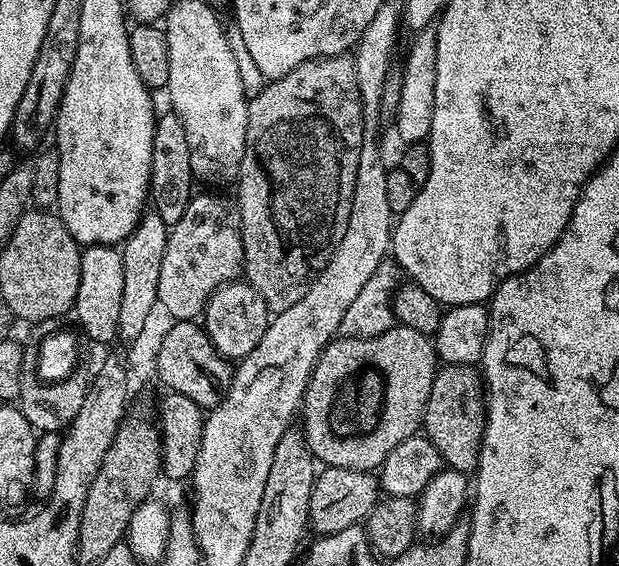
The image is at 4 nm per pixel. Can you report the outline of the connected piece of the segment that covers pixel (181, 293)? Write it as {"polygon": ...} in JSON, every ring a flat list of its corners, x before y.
{"polygon":[[193,195,192,201,186,206,186,214,182,214,182,218,178,218,178,222,171,225,168,230,168,245,166,246,166,254,162,254,162,270,158,274,158,298,157,305,161,309,172,315,173,321,178,320,196,320,203,313,205,304,209,298,224,284,232,281,239,281,244,271,244,247,242,246,242,238,240,237,240,214,235,207,228,208,228,204,220,196,200,196]]}

